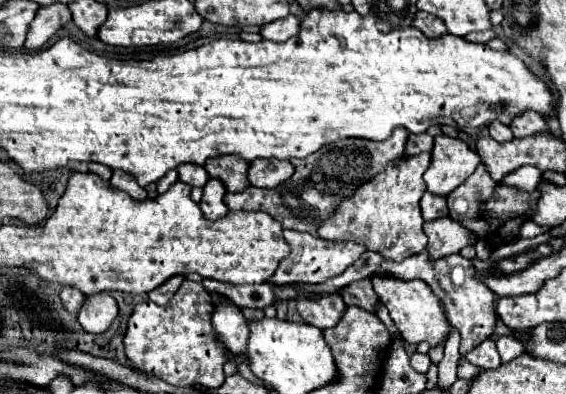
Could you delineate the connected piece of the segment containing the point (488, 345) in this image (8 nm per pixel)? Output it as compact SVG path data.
M494 339L482 341L478 347L474 347L474 351L470 351L466 355L466 359L480 369L500 367L500 355L498 355L498 349L496 349L496 341Z

